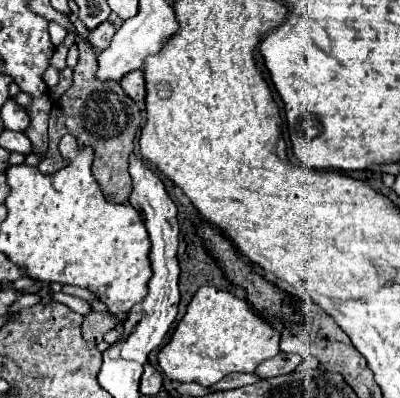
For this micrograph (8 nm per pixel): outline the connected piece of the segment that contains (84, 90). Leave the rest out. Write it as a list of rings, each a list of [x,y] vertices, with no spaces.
[[[78,34],[74,42],[80,48],[80,60],[74,68],[74,84],[52,106],[50,126],[48,126],[50,144],[38,168],[44,174],[52,174],[64,168],[64,160],[58,152],[58,142],[64,134],[74,134],[80,146],[92,146],[96,150],[94,178],[100,182],[104,196],[110,202],[128,202],[132,194],[132,178],[128,174],[128,160],[134,154],[134,138],[142,128],[142,112],[136,106],[136,102],[124,92],[118,80],[96,78],[96,70],[98,70],[96,48],[88,40],[82,40]]]

